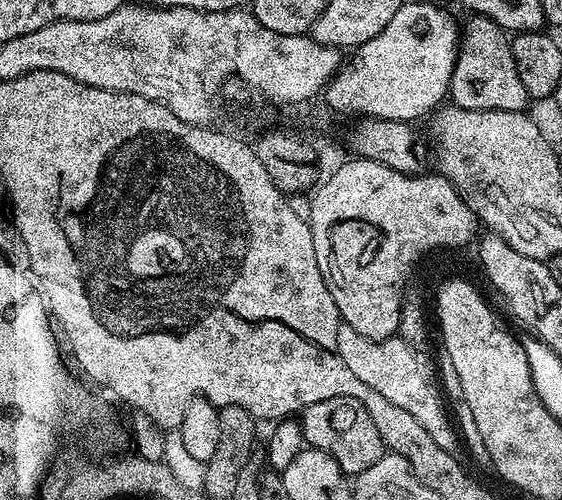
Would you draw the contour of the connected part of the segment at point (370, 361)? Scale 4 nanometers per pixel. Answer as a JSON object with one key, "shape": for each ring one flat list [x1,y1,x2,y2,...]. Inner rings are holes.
{"shape":[[339,324,336,331,336,351,340,359,344,359,344,367,348,367,348,371,352,371,352,375,356,375,360,383,372,387,372,391,384,395,384,399,391,403,396,403,396,407,408,411,408,415,412,415,416,423,420,423,420,427,424,427,424,431,432,435,433,441,441,449,457,450,460,437,448,416,448,409,436,384,435,374,434,377,430,374,429,367,418,358,414,348,411,342,402,341,397,335,383,341,373,341,360,335,360,331,352,331,352,327,344,324]]}

